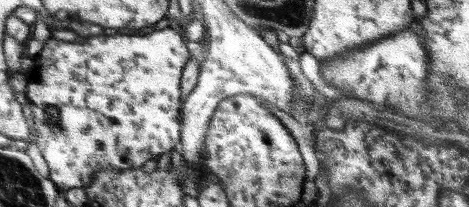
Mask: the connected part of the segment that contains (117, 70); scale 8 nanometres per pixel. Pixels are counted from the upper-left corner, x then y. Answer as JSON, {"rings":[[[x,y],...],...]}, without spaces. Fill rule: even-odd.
{"rings":[[[173,24],[167,29],[162,30],[137,30],[141,34],[119,34],[119,36],[97,36],[91,38],[87,42],[63,42],[51,37],[45,44],[47,48],[43,48],[42,52],[33,58],[34,65],[25,73],[30,86],[27,89],[26,96],[29,100],[30,108],[36,118],[36,130],[33,130],[33,141],[35,141],[42,150],[41,154],[48,160],[50,164],[52,175],[50,176],[57,185],[63,190],[73,188],[89,187],[94,184],[94,180],[98,178],[98,174],[104,170],[129,170],[130,168],[137,169],[143,168],[147,162],[158,159],[161,154],[173,152],[179,144],[182,143],[183,132],[183,118],[182,110],[185,105],[183,103],[183,85],[182,80],[184,77],[184,70],[187,63],[191,60],[194,54],[191,52],[188,43],[183,38],[184,33],[181,25]],[[47,106],[55,106],[60,111],[60,125],[55,127],[45,126],[44,110]]]}

